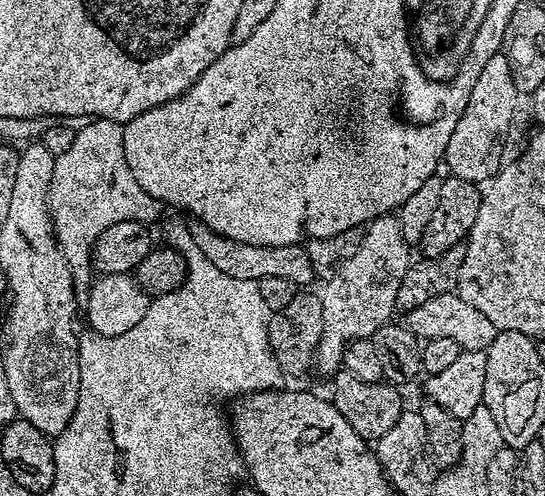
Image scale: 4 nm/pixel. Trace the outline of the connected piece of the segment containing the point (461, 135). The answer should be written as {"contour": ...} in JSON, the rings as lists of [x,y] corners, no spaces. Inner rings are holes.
{"contour":[[[492,55],[490,61],[482,65],[482,73],[478,73],[478,81],[474,81],[470,89],[470,97],[444,150],[442,163],[445,168],[449,167],[447,170],[451,174],[474,184],[479,184],[480,179],[491,180],[498,170],[498,163],[491,159],[492,150],[495,149],[496,142],[507,133],[508,126],[516,115],[516,99],[518,100],[518,92],[507,55]]]}

